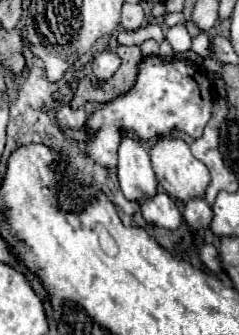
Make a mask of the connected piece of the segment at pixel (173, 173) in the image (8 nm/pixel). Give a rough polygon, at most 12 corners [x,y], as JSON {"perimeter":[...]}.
{"perimeter":[[160,137],[150,149],[158,183],[180,203],[204,199],[210,173],[188,143]]}

